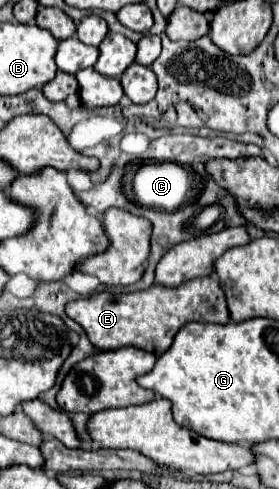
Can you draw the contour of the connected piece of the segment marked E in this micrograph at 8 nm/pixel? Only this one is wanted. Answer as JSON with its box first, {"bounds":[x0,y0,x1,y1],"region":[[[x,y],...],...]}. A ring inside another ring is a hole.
{"bounds":[66,277,230,357],"region":[[[200,277],[186,281],[178,287],[152,285],[136,293],[94,293],[92,297],[70,301],[66,305],[68,317],[80,323],[90,343],[102,351],[120,347],[138,347],[156,357],[166,353],[174,341],[174,335],[186,323],[228,323],[230,311],[226,307],[226,295],[216,277]],[[218,291],[218,295],[216,295]]]}

